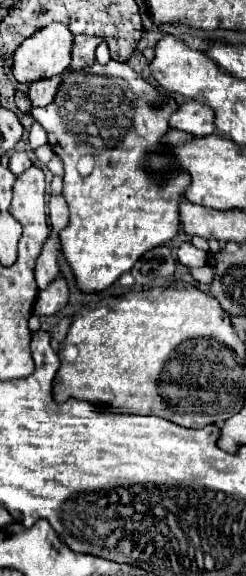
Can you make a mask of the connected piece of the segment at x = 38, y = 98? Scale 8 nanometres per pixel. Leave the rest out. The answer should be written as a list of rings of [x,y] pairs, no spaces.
[[[56,75],[56,79],[40,79],[30,85],[28,99],[32,101],[32,105],[48,105],[54,101],[60,83],[62,83],[62,75]]]

